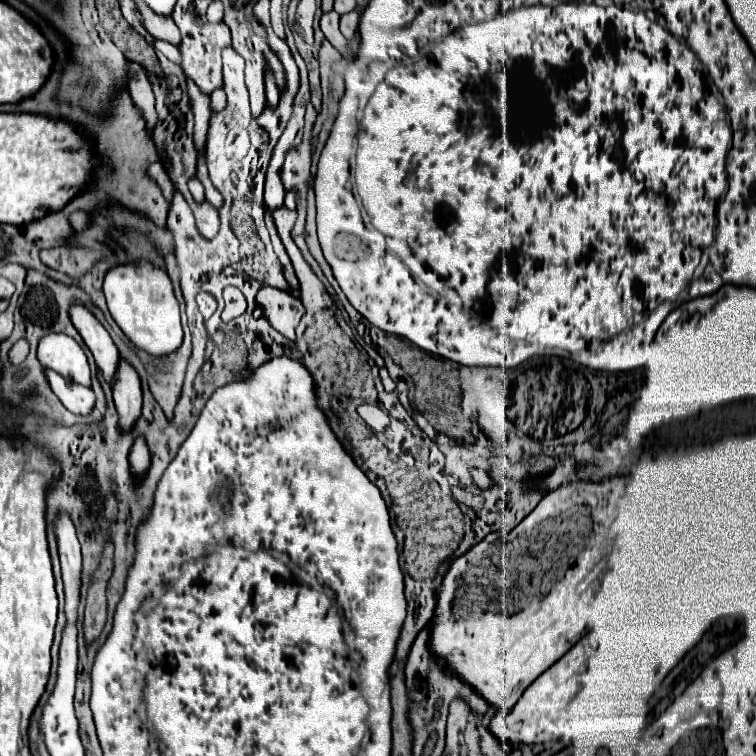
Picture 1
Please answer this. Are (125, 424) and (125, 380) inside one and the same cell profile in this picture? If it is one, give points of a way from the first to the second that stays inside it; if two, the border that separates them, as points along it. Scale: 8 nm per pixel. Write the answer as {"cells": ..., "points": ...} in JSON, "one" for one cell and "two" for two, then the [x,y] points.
{"cells":"one","points":[[124,402]]}

